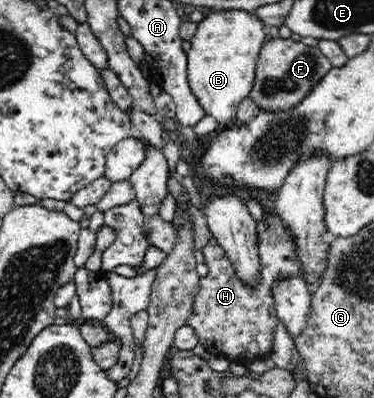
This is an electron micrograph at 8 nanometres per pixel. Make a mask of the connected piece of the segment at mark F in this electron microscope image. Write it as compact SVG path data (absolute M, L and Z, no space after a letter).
M273 38L264 43L256 59L254 86L246 98L260 111L271 113L289 111L299 105L333 68L332 63L321 53L318 46L310 47L291 38Z

